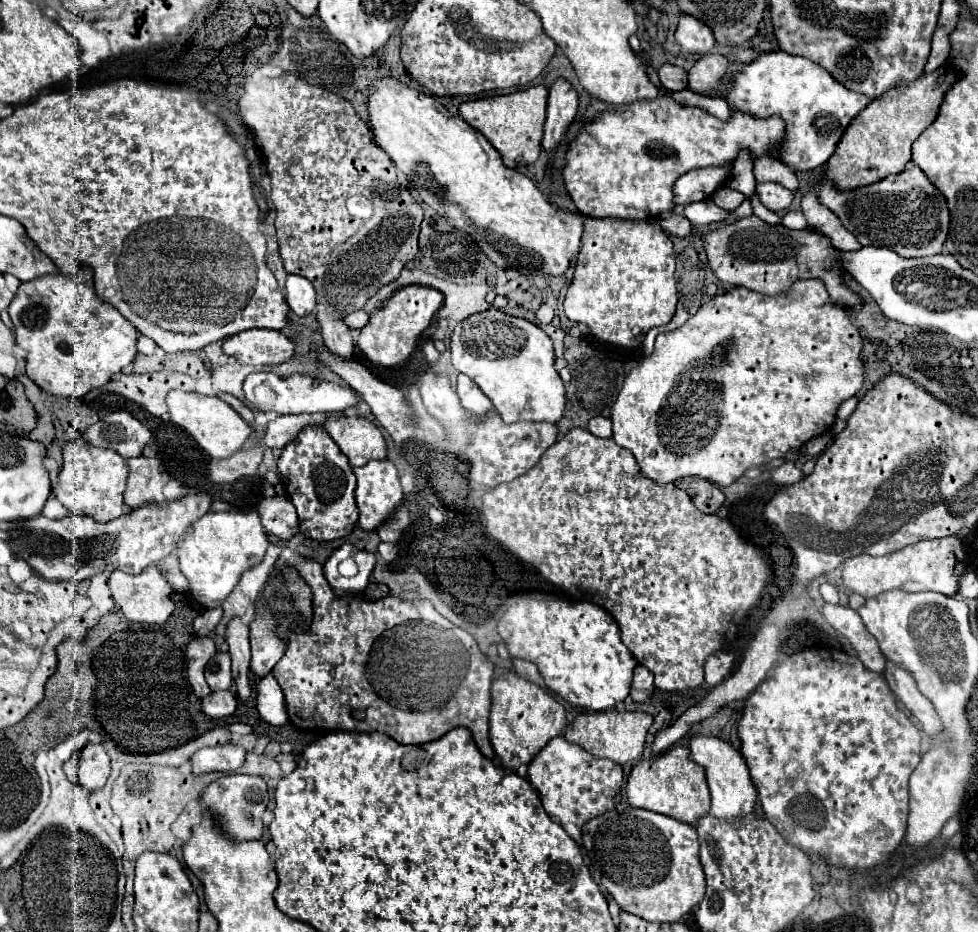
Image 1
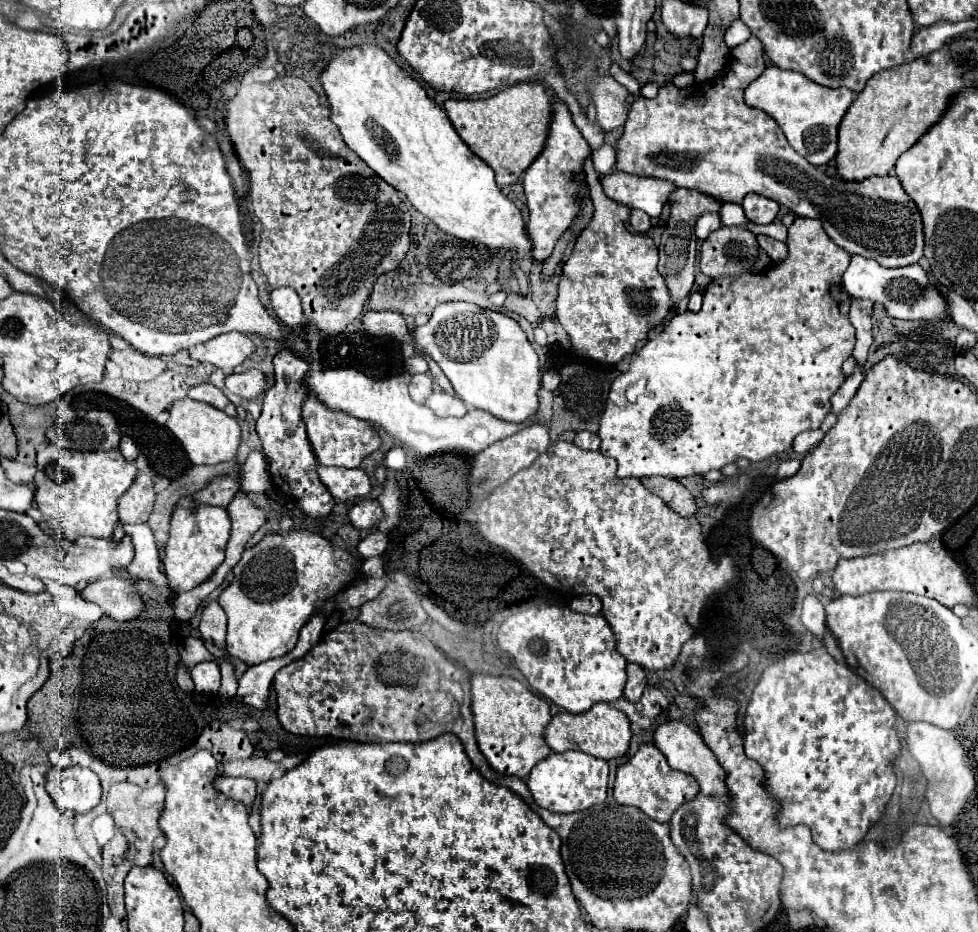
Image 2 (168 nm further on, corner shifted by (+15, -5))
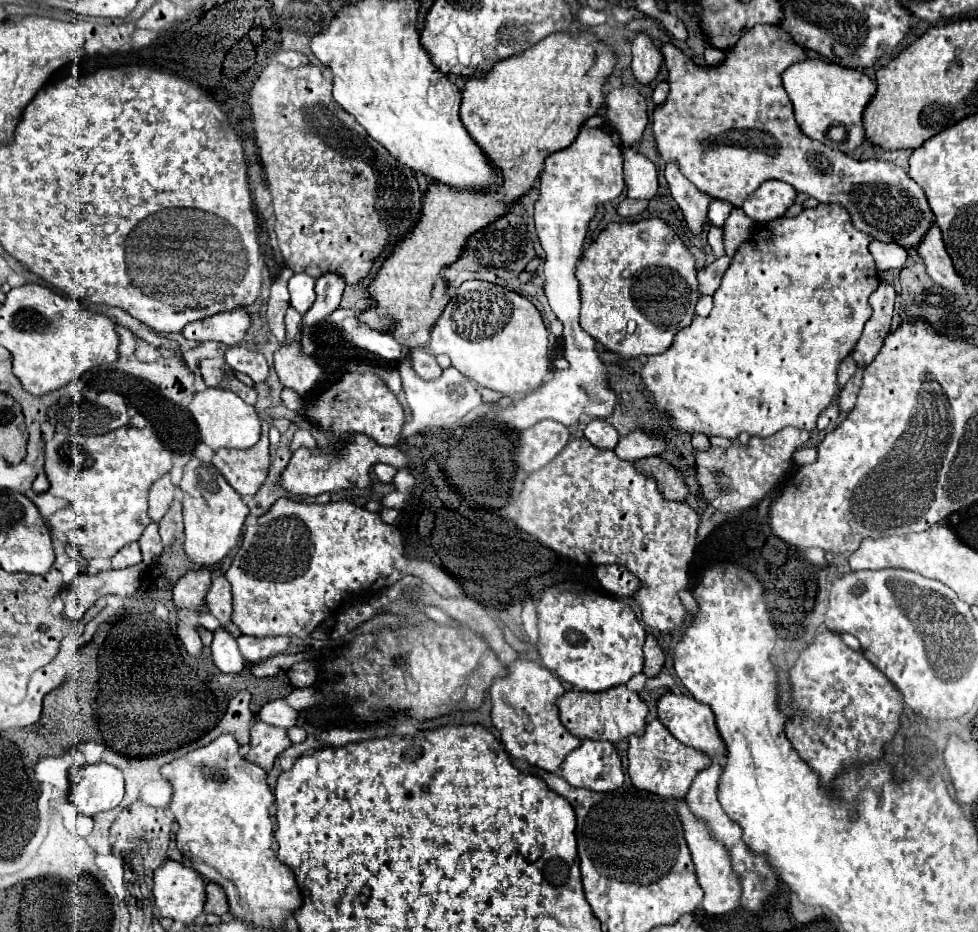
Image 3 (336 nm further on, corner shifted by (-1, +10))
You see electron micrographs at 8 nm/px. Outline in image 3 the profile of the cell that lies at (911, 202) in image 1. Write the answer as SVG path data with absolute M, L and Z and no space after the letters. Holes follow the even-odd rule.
M760 24L746 32L738 44L728 52L726 60L716 66L698 66L692 58L684 56L672 42L662 44L660 48L662 58L668 68L668 86L670 94L668 100L654 110L652 116L652 132L658 146L658 152L664 162L676 160L684 176L704 194L716 200L724 200L736 208L766 180L782 180L792 184L798 192L804 192L818 202L826 204L840 204L844 206L852 222L858 230L870 234L874 240L880 242L896 242L900 246L912 246L920 242L920 236L932 224L932 210L928 208L926 196L918 184L896 164L886 160L852 160L840 150L828 152L828 146L814 142L814 156L812 156L812 140L800 134L800 128L794 120L792 102L782 86L782 72L806 60L806 48L796 44L788 32L780 26Z

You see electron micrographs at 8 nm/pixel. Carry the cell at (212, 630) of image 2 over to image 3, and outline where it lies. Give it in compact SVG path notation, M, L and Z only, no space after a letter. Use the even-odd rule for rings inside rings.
M218 576L212 580L208 594L206 594L206 606L210 614L214 614L222 626L230 624L230 614L232 614L232 592L230 584L224 576Z

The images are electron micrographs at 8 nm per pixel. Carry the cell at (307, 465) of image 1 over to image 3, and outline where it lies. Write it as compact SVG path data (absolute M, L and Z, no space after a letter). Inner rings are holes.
M326 272L322 274L318 280L316 280L316 304L304 314L304 330L302 330L302 348L308 356L314 354L314 340L312 340L312 328L316 326L318 320L322 318L328 318L340 304L340 298L342 298L342 292L344 292L344 278L336 272Z

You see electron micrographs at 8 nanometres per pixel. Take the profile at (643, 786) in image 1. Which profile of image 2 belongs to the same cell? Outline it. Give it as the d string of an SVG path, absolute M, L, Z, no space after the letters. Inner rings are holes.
M644 743L644 745L640 745L638 753L630 761L626 761L626 763L622 763L618 767L612 795L614 795L616 803L638 807L650 819L660 821L660 823L668 823L672 813L680 805L688 803L690 799L694 799L698 795L698 783L696 783L696 779L692 775L672 769L666 763L664 753L656 745Z

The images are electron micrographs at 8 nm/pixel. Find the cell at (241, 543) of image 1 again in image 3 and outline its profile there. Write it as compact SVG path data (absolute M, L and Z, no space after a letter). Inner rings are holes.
M192 456L190 462L184 466L180 490L184 492L184 550L194 564L210 568L236 546L244 520L248 516L248 506L242 502L242 498L234 492L234 488L226 482L226 478L214 464L204 464L196 456Z

